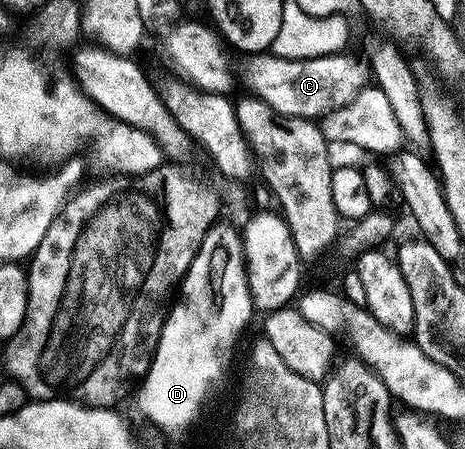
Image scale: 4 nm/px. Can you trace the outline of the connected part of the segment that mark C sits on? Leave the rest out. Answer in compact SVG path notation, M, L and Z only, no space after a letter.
M263 51L247 60L250 62L246 65L246 83L251 94L282 115L322 119L334 109L344 108L368 85L367 66L354 57L346 56L345 52L340 52L305 61L284 59Z

